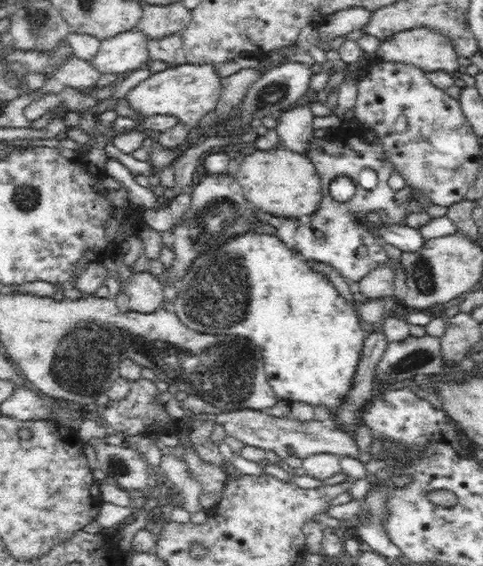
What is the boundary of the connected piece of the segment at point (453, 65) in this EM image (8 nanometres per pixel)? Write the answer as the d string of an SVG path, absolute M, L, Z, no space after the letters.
M424 29L407 30L383 39L375 53L385 62L412 66L425 75L434 72L453 74L461 69L451 45Z

